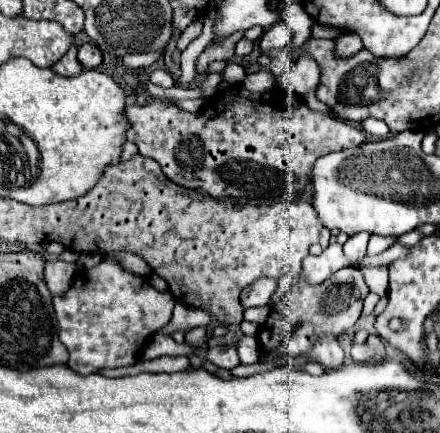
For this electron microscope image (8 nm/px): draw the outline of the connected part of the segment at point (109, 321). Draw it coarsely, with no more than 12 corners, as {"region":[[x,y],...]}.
{"region":[[113,259],[53,295],[67,365],[135,365],[173,295]]}

